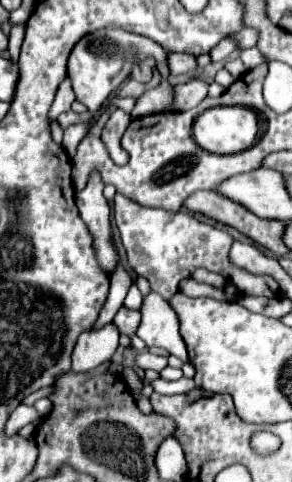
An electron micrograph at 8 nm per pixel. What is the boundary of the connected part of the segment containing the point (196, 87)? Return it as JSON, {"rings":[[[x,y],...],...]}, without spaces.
{"rings":[[[189,80],[175,86],[175,110],[185,112],[195,108],[208,93],[209,84],[205,80]]]}

